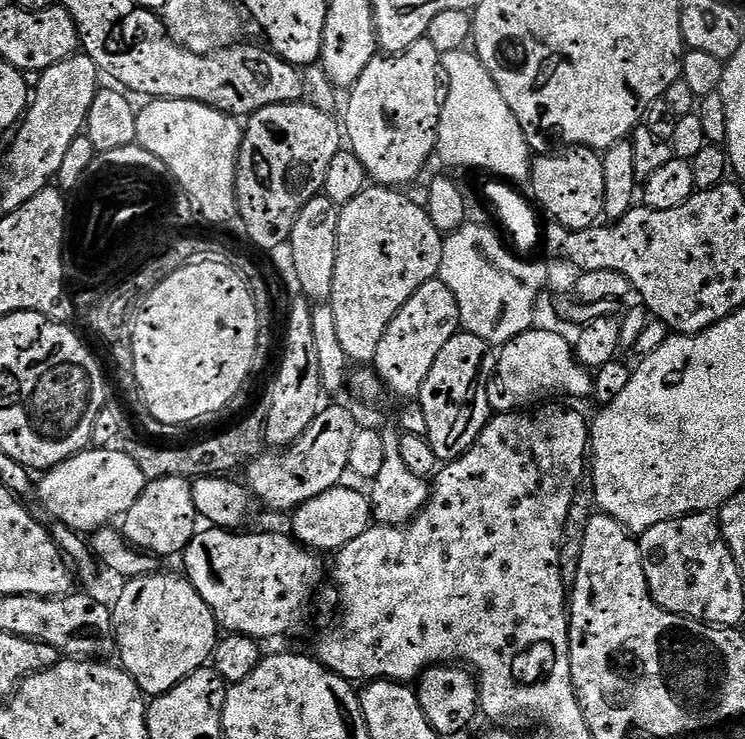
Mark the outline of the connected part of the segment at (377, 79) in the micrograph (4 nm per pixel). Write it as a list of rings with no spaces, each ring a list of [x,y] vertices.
[[[423,38],[414,42],[404,52],[377,54],[362,70],[357,82],[347,93],[348,109],[342,116],[342,128],[350,151],[362,158],[369,177],[380,186],[404,186],[412,184],[420,176],[420,171],[428,164],[428,159],[436,152],[436,139],[440,125],[442,107],[442,54],[434,50],[434,42]]]

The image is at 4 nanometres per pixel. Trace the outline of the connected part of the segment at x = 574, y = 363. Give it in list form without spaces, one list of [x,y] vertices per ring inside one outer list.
[[[540,327],[523,332],[499,349],[496,361],[498,384],[500,380],[501,386],[510,395],[521,396],[524,400],[540,395],[544,395],[544,398],[562,398],[562,395],[591,397],[594,392],[594,376],[577,359],[573,341]]]

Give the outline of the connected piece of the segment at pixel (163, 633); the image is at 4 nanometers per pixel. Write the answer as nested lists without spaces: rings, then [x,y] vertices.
[[[157,570],[151,576],[138,576],[127,581],[128,584],[120,592],[120,601],[114,604],[115,617],[115,637],[118,641],[118,657],[119,663],[122,665],[125,672],[136,680],[136,685],[140,687],[141,693],[147,694],[149,697],[155,698],[160,696],[163,692],[168,692],[174,686],[178,686],[178,682],[182,682],[190,674],[194,674],[199,668],[205,667],[213,659],[213,653],[216,651],[218,645],[218,635],[216,636],[216,628],[218,629],[218,619],[215,612],[212,611],[210,605],[202,598],[202,594],[198,592],[196,587],[192,585],[191,580],[187,575],[176,572],[163,572]]]

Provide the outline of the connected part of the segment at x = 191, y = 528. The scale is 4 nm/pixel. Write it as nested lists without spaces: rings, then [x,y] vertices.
[[[163,476],[160,480],[149,479],[144,485],[142,494],[134,506],[122,517],[122,531],[124,539],[137,550],[143,550],[157,558],[183,553],[190,541],[196,537],[198,531],[198,513],[195,506],[193,481],[182,476]]]

